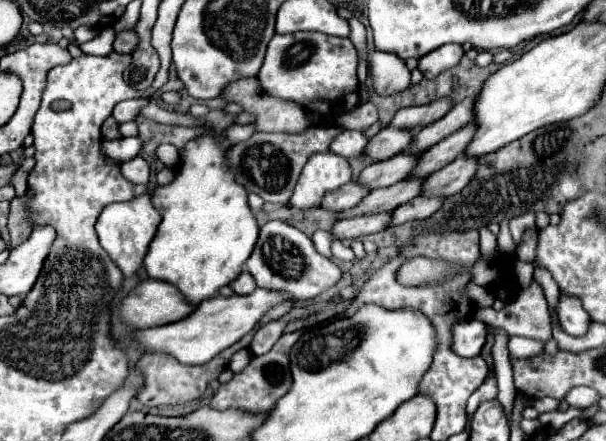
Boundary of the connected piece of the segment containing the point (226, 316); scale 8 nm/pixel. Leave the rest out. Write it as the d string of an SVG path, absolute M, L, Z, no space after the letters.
M256 288L254 294L246 294L246 296L232 294L228 298L216 294L216 298L208 298L204 302L200 302L196 306L196 310L184 320L136 332L136 340L148 352L166 352L166 354L174 356L176 360L180 360L182 364L206 364L222 350L236 344L244 334L248 334L260 322L260 318L270 308L274 308L282 302L292 302L292 298L290 298L290 294L282 294L280 290Z

